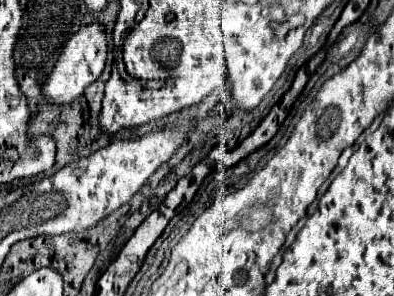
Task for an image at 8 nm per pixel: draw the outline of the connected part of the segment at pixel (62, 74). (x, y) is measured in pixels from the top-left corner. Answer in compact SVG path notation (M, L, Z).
M93 21L89 25L83 25L65 45L65 49L61 51L57 65L51 73L51 79L47 79L47 85L43 87L43 95L47 97L49 103L55 105L63 105L63 103L71 103L75 97L79 97L83 93L83 89L93 83L107 61L107 35L105 35L105 27L99 21Z

